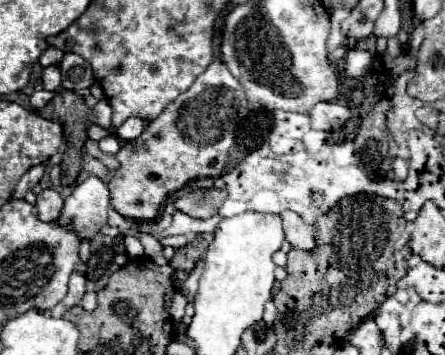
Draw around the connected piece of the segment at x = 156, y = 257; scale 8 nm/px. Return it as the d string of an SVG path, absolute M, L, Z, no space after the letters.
M126 230L123 233L126 235L133 235L139 238L143 247L145 255L151 259L155 264L164 265L167 264L168 261L164 258L160 241L148 234L139 233L136 230Z

